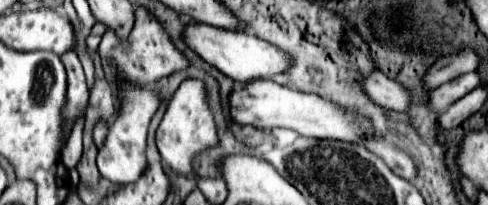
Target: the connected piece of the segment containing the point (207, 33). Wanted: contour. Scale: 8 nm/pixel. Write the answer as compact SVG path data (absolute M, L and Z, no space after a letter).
M188 22L182 28L182 40L204 62L218 68L222 74L230 76L232 80L236 80L240 84L250 82L254 78L284 74L290 66L290 62L282 50L278 50L276 46L272 46L272 44L268 44L268 42L248 34L248 32L222 30L222 28L212 28L208 24L200 24L200 22Z

